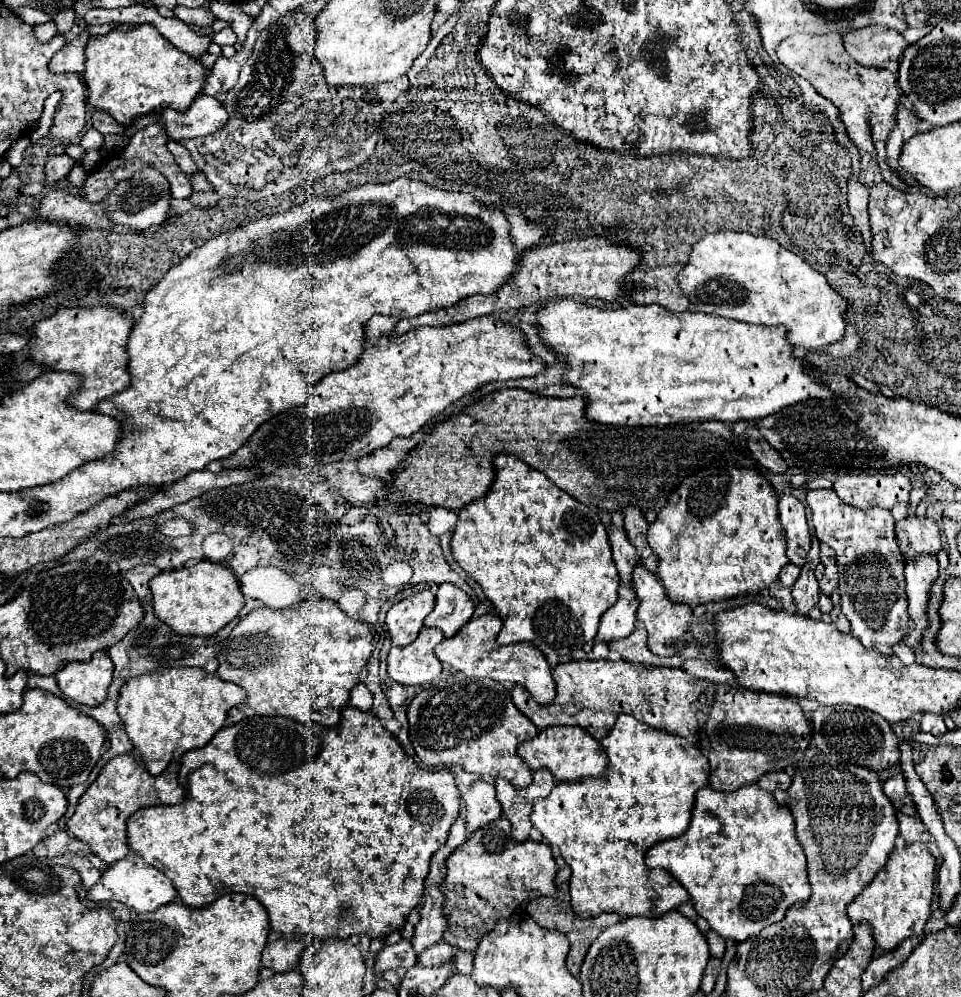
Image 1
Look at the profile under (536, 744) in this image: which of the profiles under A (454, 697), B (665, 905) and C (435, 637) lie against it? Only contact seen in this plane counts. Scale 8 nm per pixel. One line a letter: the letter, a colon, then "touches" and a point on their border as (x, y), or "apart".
A: touches (520, 756)
B: touches (592, 777)
C: apart

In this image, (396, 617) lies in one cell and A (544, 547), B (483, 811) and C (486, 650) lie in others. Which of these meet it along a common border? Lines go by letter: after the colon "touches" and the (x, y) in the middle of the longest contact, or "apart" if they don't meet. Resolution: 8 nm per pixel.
A: apart
B: apart
C: apart

